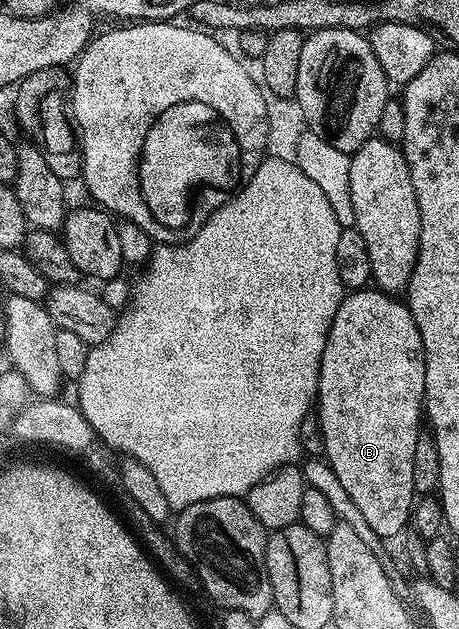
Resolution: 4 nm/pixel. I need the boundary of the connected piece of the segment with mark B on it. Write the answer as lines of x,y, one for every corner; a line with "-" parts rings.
374,286
350,290
332,318
328,342
320,358
316,411
322,427
324,460
330,463
340,487
354,503
362,520
378,536
391,538
408,528
416,503
412,482
412,458
424,428
426,355
420,330
409,307
391,293

